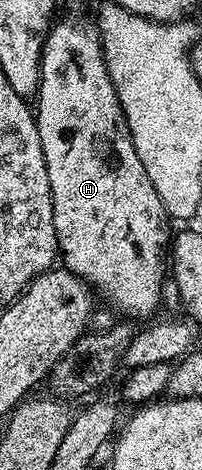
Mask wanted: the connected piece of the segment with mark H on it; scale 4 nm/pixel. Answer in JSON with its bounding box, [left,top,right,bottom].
[36,16,172,318]

